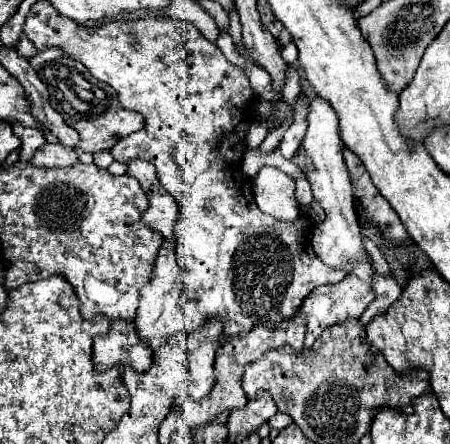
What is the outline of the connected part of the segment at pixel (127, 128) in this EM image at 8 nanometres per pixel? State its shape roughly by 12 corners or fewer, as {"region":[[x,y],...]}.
{"region":[[61,56],[39,70],[79,148],[111,150],[143,128],[115,90]]}

